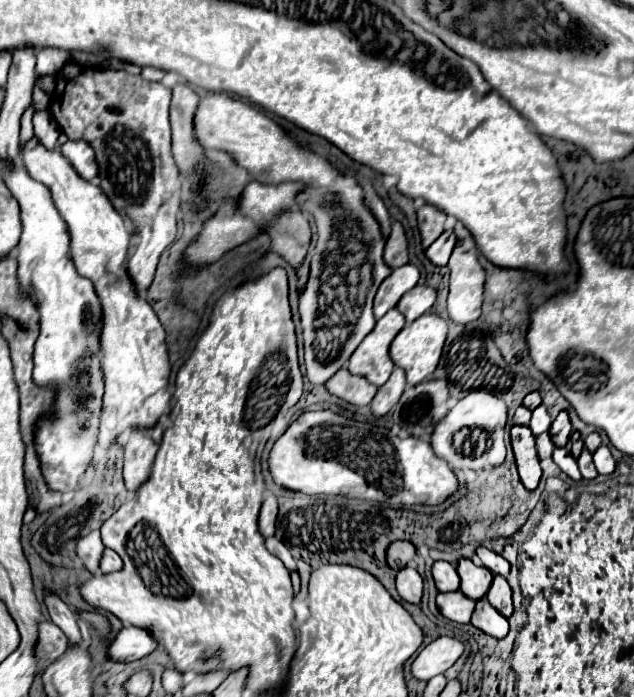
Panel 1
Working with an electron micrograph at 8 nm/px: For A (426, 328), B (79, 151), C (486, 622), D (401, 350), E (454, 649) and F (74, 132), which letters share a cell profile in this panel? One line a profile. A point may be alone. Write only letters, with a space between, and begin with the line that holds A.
A D
B
C
E
F

